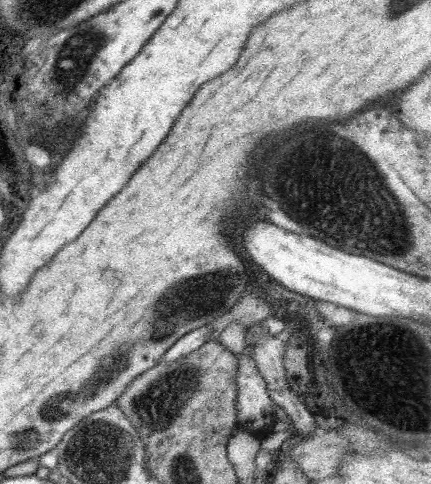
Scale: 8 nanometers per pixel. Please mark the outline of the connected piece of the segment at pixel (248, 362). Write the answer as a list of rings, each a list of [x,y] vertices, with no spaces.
[[[245,346],[244,353],[237,354],[237,420],[235,427],[253,432],[255,439],[263,440],[273,432],[275,404],[269,398],[265,380],[254,364],[252,347]]]

